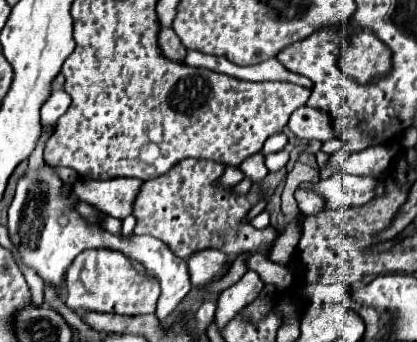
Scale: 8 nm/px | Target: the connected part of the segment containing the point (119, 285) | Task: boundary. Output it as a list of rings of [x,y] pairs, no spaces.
[[[89,248],[81,252],[65,276],[67,306],[73,310],[115,312],[115,314],[151,314],[159,298],[159,284],[155,278],[139,276],[123,252],[109,248]]]

